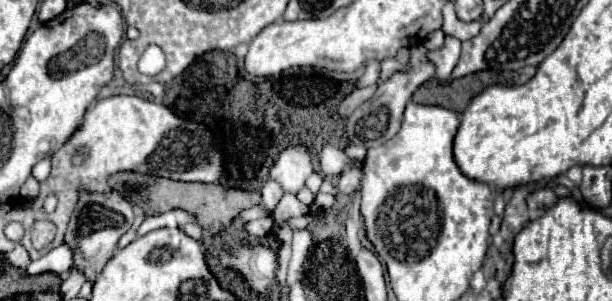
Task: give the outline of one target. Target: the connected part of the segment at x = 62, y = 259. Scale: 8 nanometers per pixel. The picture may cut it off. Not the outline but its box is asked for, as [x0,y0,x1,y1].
[26,243,74,275]

